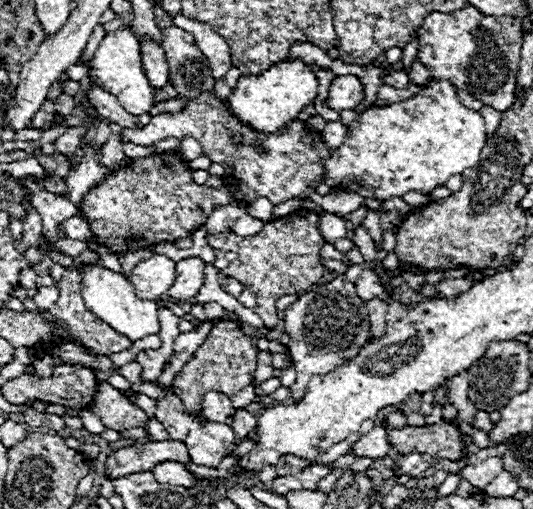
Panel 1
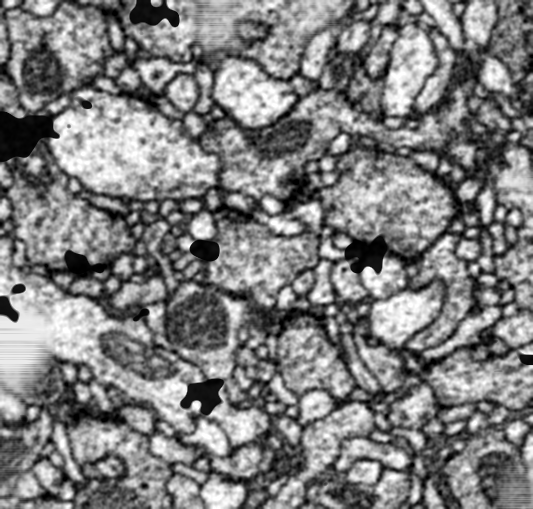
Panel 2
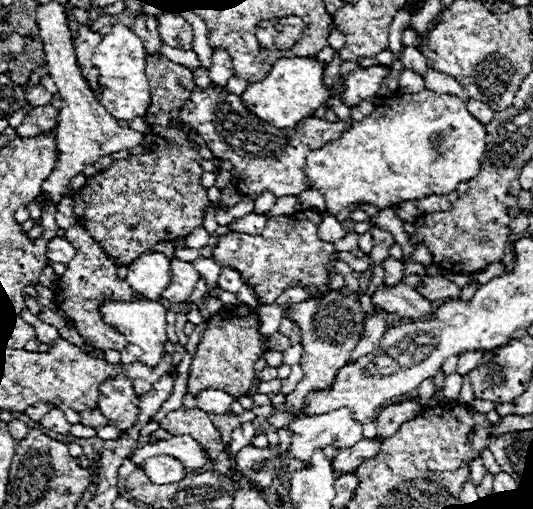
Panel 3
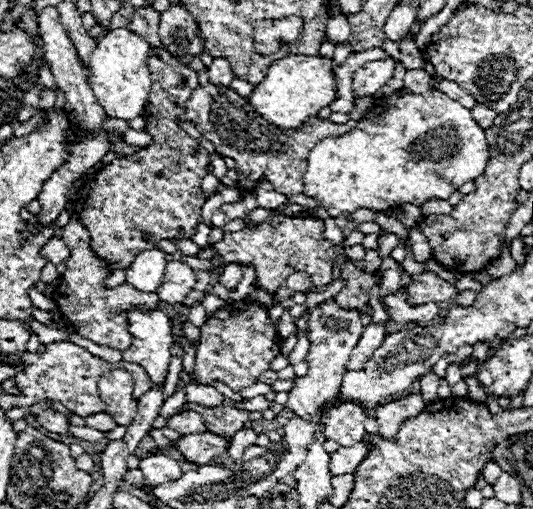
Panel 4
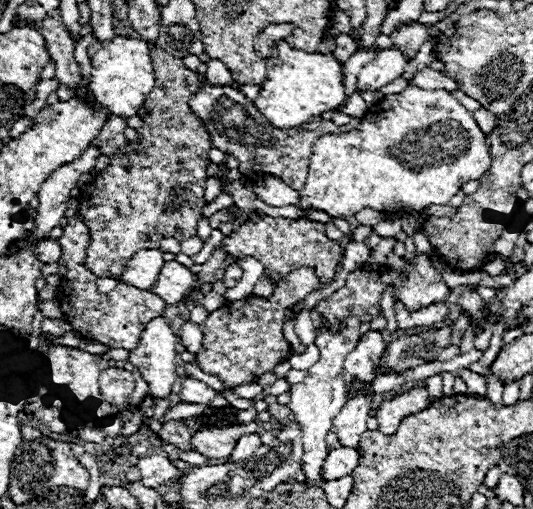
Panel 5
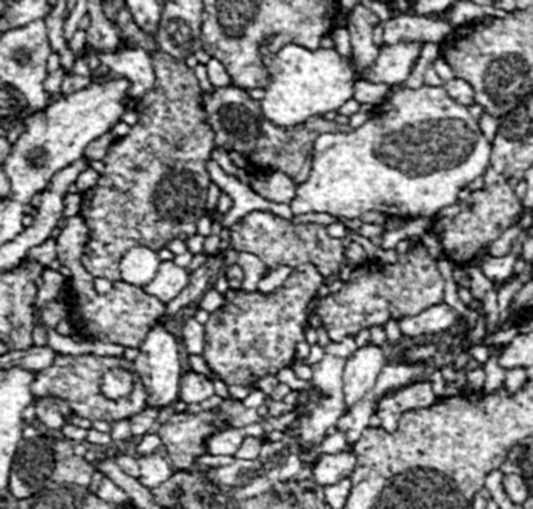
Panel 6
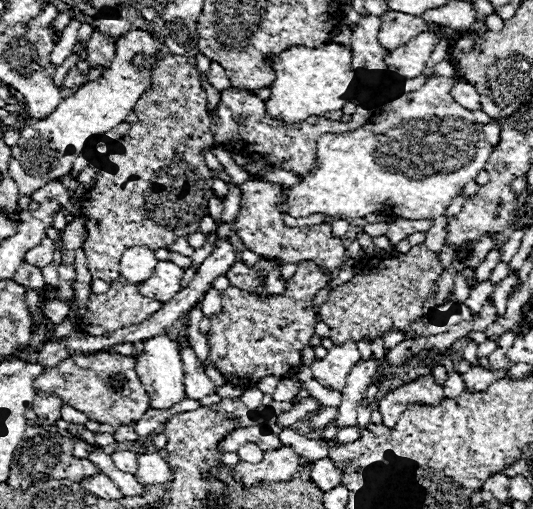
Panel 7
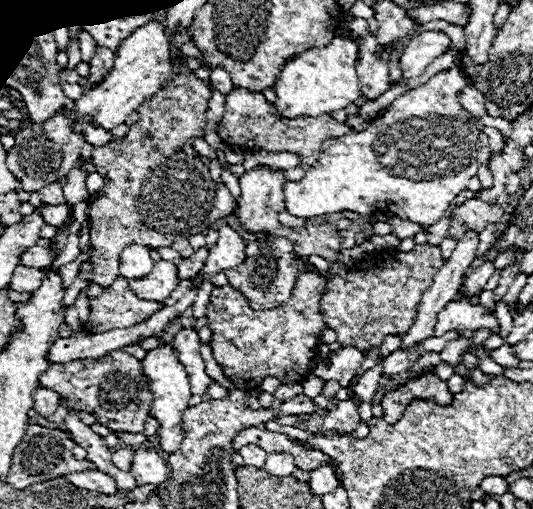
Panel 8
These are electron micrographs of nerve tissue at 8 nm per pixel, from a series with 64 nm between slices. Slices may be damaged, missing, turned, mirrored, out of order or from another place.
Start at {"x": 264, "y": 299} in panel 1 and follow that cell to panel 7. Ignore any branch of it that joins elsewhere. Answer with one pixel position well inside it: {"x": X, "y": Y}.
{"x": 260, "y": 224}

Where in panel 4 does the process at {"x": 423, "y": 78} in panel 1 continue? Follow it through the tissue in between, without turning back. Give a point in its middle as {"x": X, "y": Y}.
{"x": 411, "y": 58}

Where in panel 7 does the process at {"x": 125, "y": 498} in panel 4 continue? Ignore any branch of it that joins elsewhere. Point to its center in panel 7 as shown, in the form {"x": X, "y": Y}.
{"x": 100, "y": 485}

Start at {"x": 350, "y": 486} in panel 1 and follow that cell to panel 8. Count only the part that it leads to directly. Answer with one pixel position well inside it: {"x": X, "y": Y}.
{"x": 335, "y": 505}

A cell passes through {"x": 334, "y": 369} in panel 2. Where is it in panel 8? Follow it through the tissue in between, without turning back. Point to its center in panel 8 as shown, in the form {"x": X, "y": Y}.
{"x": 283, "y": 344}

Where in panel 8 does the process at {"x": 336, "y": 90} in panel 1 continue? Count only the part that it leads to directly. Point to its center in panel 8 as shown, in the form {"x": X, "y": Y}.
{"x": 425, "y": 48}

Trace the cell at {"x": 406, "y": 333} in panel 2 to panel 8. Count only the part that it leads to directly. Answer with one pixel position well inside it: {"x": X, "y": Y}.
{"x": 169, "y": 382}

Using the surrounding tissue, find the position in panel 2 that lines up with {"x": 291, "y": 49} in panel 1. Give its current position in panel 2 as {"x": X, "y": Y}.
{"x": 241, "y": 49}

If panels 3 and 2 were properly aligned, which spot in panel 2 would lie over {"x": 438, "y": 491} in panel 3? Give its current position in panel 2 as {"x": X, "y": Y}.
{"x": 94, "y": 491}

